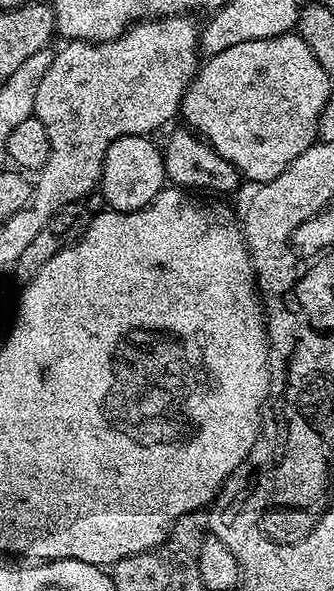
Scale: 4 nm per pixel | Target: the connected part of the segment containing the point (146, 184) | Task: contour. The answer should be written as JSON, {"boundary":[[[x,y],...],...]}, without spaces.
{"boundary":[[[126,135],[109,145],[99,187],[110,210],[139,211],[149,206],[168,182],[163,152],[160,144],[155,144],[153,140],[145,135]]]}

